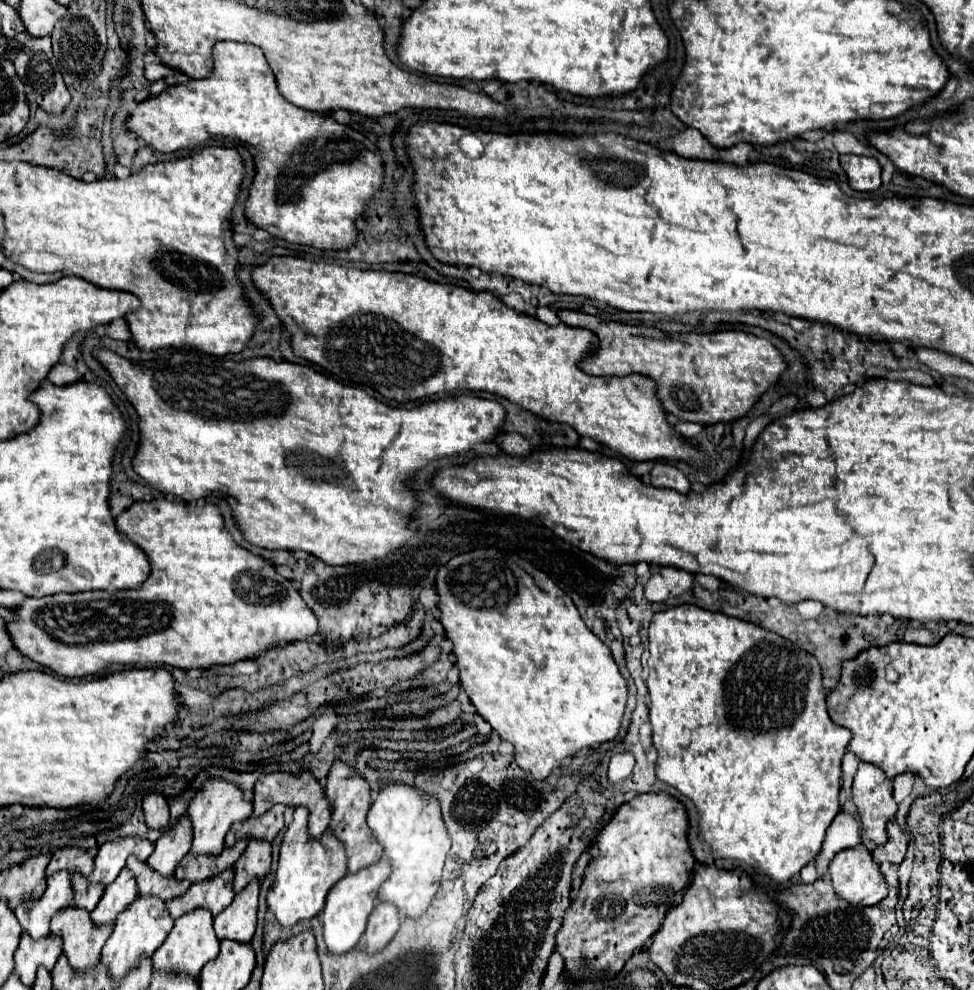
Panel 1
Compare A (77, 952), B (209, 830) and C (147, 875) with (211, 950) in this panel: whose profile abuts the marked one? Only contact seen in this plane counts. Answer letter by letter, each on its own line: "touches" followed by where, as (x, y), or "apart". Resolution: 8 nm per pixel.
A: apart
B: apart
C: apart

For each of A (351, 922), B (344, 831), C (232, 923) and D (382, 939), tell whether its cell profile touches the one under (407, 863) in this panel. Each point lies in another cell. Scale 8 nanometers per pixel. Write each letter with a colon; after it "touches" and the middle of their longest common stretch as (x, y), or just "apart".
A: touches (388, 875)
B: touches (373, 832)
C: apart
D: touches (392, 904)

